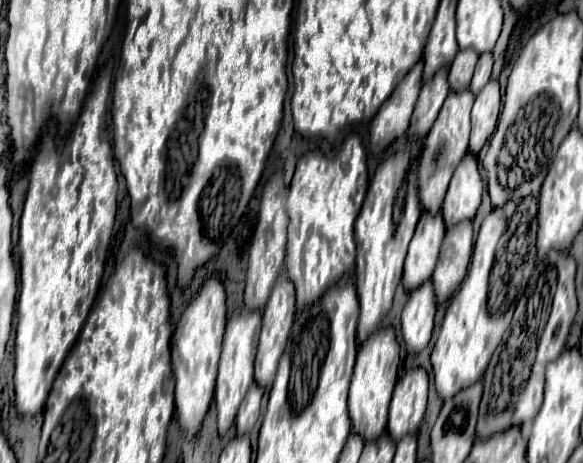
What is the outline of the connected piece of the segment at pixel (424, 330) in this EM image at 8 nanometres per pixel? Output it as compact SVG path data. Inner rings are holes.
M425 280L425 284L417 286L409 294L409 300L401 312L401 332L409 352L421 352L429 344L435 320L435 306L437 302L431 280Z

